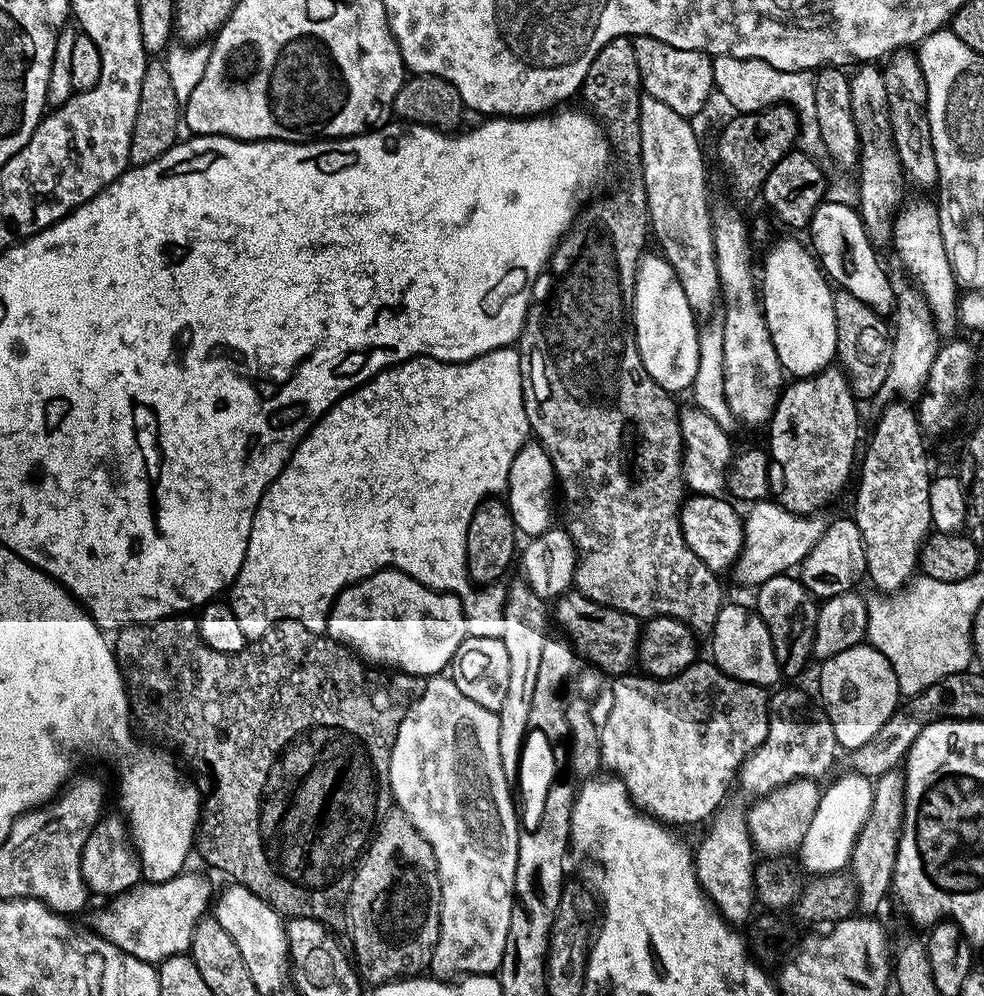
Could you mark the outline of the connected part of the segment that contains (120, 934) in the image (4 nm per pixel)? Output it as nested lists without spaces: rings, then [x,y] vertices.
[[[191,870],[185,871],[179,876],[170,878],[161,884],[141,882],[124,893],[107,901],[105,908],[100,908],[92,916],[91,931],[97,932],[106,942],[118,946],[126,954],[138,958],[142,962],[153,966],[159,965],[160,961],[171,956],[183,956],[192,947],[192,935],[199,926],[201,920],[205,919],[207,910],[214,900],[212,884],[204,876],[195,876]]]

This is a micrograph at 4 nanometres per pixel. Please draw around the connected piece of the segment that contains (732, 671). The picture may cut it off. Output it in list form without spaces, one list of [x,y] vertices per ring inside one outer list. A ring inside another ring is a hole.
[[[725,603],[718,614],[718,622],[710,633],[712,640],[712,656],[717,668],[728,676],[747,684],[761,686],[775,685],[781,679],[780,667],[774,658],[774,646],[770,642],[770,634],[751,607],[743,608],[740,604]]]

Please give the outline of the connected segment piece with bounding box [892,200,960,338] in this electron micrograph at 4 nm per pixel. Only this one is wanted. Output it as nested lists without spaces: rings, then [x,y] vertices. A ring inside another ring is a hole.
[[[926,200],[910,202],[894,218],[892,250],[895,250],[899,260],[912,276],[911,281],[926,298],[940,336],[950,338],[958,330],[960,292],[953,268],[946,255],[939,207],[933,201],[932,203]]]

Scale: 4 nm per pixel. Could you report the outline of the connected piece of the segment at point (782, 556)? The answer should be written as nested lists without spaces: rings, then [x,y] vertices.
[[[772,498],[755,501],[749,508],[752,509],[744,516],[744,549],[730,569],[740,584],[758,586],[766,582],[766,578],[783,576],[799,569],[806,554],[814,550],[814,542],[822,538],[826,527],[823,515],[799,516]]]

